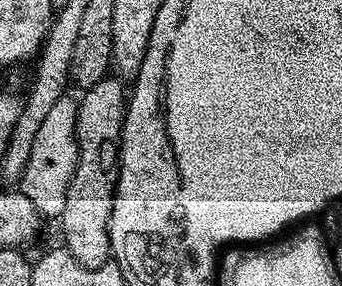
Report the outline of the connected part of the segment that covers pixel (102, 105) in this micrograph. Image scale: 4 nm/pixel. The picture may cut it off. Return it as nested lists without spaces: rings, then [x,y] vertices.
[[[108,77],[97,81],[97,85],[86,88],[82,92],[83,100],[78,100],[75,112],[75,140],[79,146],[79,160],[69,181],[69,189],[65,193],[65,209],[61,216],[63,222],[61,243],[81,265],[88,268],[100,267],[112,258],[111,238],[107,226],[113,213],[113,201],[119,180],[119,152],[123,150],[123,118],[127,115],[129,98],[125,87],[123,91],[122,82],[124,83],[122,78]]]

